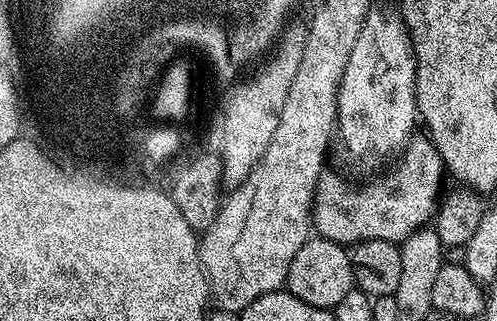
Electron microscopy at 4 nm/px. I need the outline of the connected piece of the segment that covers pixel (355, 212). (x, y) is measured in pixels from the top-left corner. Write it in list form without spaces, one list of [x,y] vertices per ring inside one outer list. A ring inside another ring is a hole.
[[[414,135],[394,164],[397,165],[386,176],[362,188],[348,188],[335,173],[322,171],[313,194],[312,231],[320,239],[352,246],[358,240],[400,242],[416,228],[426,227],[434,219],[443,192],[443,165],[436,146],[428,135]]]

